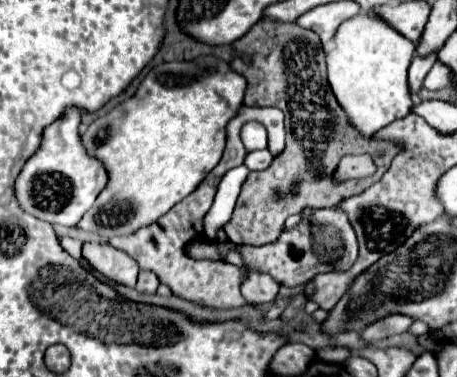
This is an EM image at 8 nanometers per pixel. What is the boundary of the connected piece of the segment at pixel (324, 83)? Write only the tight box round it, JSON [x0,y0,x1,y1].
[223,17,401,246]

